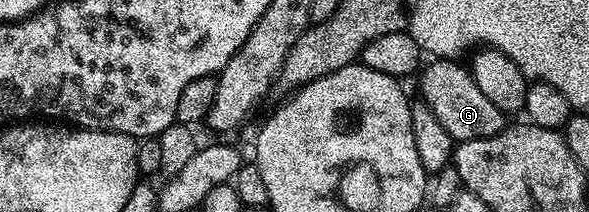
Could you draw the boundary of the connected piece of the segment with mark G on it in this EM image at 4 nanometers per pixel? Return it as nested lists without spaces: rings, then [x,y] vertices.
[[[455,58],[432,59],[431,65],[427,69],[424,67],[421,72],[421,99],[429,106],[429,110],[433,110],[433,114],[437,114],[437,122],[441,122],[445,130],[449,130],[451,139],[456,142],[496,136],[508,127],[508,117],[497,106],[493,106],[493,102],[489,102],[485,94],[481,94],[470,71],[464,65],[462,68],[459,62]]]

